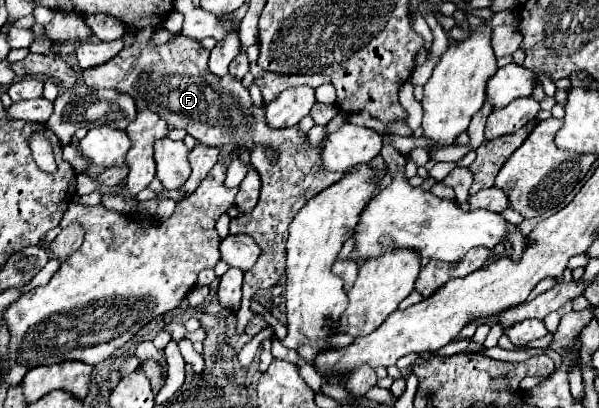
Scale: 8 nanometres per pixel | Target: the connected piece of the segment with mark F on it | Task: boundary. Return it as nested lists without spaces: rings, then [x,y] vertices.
[[[137,30],[135,42],[121,50],[115,58],[93,70],[81,70],[81,76],[91,88],[115,88],[129,94],[137,110],[153,110],[167,120],[169,128],[183,128],[197,142],[207,146],[233,144],[247,148],[251,154],[251,166],[259,172],[263,188],[257,206],[249,214],[241,214],[231,220],[231,234],[249,234],[263,250],[257,264],[243,278],[243,302],[237,316],[237,334],[243,334],[253,312],[249,310],[251,296],[257,290],[273,288],[285,274],[285,242],[289,236],[289,224],[295,214],[327,186],[339,182],[343,172],[329,172],[321,166],[321,148],[307,144],[307,134],[297,126],[285,130],[273,130],[265,122],[265,104],[251,104],[249,90],[241,80],[231,74],[217,78],[209,72],[209,50],[199,40],[177,36],[171,44],[153,44],[151,38],[157,30]]]

